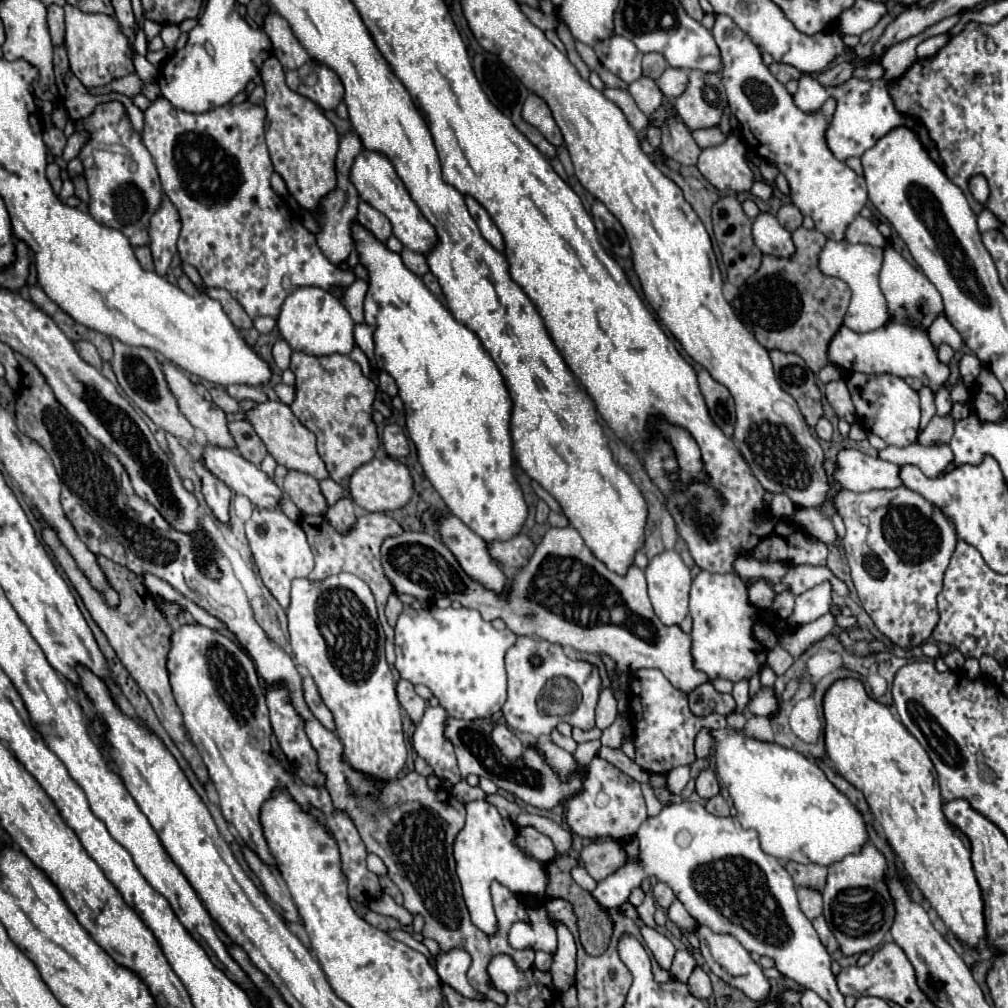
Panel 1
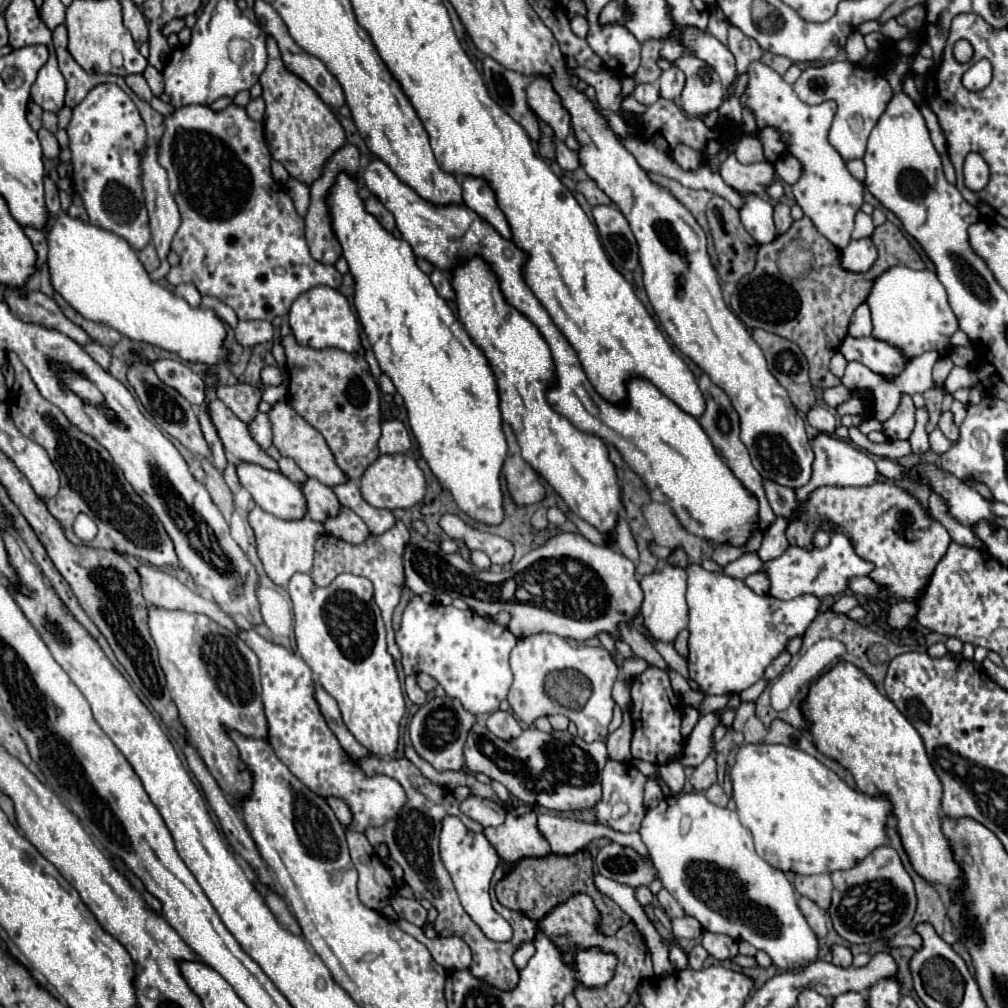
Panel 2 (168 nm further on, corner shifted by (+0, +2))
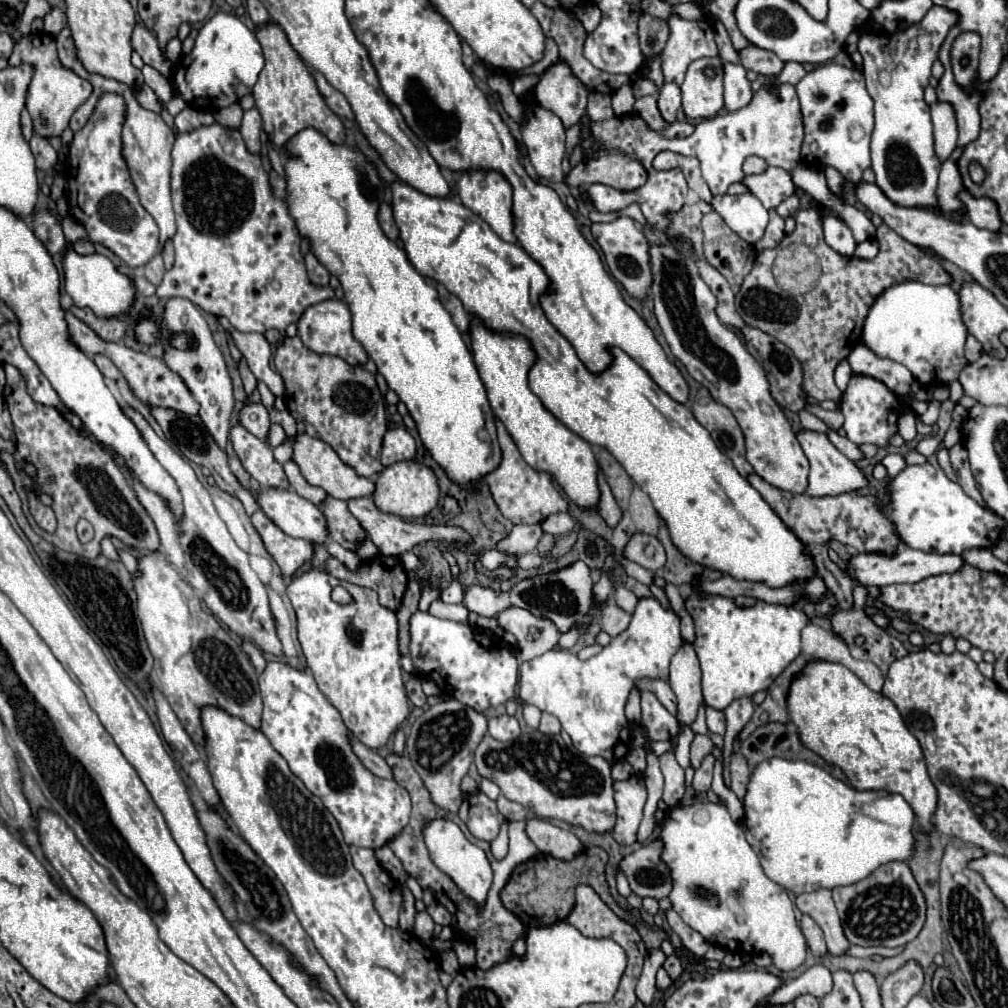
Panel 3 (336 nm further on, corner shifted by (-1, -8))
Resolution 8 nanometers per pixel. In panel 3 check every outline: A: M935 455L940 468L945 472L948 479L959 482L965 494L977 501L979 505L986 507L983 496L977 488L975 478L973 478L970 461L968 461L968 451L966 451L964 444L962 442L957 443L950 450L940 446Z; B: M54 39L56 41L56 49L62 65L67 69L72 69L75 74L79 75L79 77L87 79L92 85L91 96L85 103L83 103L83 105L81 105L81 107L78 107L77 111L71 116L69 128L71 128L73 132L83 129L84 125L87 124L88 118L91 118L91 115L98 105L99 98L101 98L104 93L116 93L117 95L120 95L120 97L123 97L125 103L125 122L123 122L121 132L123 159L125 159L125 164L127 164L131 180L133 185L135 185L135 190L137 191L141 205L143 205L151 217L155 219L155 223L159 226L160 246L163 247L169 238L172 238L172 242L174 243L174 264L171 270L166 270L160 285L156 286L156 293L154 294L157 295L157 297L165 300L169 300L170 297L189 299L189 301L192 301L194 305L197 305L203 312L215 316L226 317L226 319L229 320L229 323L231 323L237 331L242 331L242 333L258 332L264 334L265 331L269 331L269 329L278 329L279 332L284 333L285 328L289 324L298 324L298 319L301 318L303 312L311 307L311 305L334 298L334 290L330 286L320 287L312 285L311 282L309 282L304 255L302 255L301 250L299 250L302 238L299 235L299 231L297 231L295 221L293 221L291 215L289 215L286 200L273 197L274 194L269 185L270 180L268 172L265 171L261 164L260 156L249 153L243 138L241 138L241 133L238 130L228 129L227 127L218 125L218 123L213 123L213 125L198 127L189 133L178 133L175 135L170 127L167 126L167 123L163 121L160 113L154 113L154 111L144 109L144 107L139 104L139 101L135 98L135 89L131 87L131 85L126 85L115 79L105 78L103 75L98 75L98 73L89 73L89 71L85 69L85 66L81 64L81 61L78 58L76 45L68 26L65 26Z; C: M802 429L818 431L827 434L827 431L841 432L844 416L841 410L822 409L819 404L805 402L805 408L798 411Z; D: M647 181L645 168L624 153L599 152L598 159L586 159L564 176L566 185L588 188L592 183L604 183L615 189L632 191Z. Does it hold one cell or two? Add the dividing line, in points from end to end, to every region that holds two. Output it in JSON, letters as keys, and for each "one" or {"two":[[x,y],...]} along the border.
{"A":{"two":[[949,450],[950,465],[958,481]]},"B":{"two":[[176,135],[170,153],[169,190],[176,226],[172,237]]},"C":{"two":[[804,409],[818,417],[829,429]]},"D":"one"}

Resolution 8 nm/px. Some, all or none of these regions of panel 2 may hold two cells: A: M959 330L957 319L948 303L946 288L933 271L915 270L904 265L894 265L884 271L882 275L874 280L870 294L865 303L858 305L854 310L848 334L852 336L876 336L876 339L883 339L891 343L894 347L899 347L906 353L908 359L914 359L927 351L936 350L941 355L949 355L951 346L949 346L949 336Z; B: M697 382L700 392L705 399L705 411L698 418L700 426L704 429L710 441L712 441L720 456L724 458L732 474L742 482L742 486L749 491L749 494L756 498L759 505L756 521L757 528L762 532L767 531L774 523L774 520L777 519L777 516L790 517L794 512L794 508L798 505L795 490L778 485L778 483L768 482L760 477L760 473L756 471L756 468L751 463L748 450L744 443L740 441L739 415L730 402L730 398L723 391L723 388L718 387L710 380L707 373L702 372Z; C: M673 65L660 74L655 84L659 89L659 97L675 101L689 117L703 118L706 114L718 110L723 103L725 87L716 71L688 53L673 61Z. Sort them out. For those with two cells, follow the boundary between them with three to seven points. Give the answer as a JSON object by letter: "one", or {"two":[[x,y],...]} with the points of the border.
{"A":{"two":[[866,302],[871,314],[871,334]]},"B":{"two":[[764,480],[763,488],[767,501],[777,515]]},"C":{"two":[[674,66],[677,66],[684,75],[684,84],[678,97],[678,102]]}}

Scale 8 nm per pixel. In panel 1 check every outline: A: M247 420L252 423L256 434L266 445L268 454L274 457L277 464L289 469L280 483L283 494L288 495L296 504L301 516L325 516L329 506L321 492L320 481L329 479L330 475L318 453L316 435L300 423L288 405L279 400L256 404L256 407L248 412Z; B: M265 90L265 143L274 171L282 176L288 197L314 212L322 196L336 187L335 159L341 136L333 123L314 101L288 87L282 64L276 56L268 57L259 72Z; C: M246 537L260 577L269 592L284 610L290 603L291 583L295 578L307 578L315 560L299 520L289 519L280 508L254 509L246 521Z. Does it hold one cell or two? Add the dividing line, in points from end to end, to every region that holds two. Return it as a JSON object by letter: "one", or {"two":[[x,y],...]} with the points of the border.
{"A":{"two":[[289,470],[305,472],[319,482]]},"B":"one","C":"one"}

